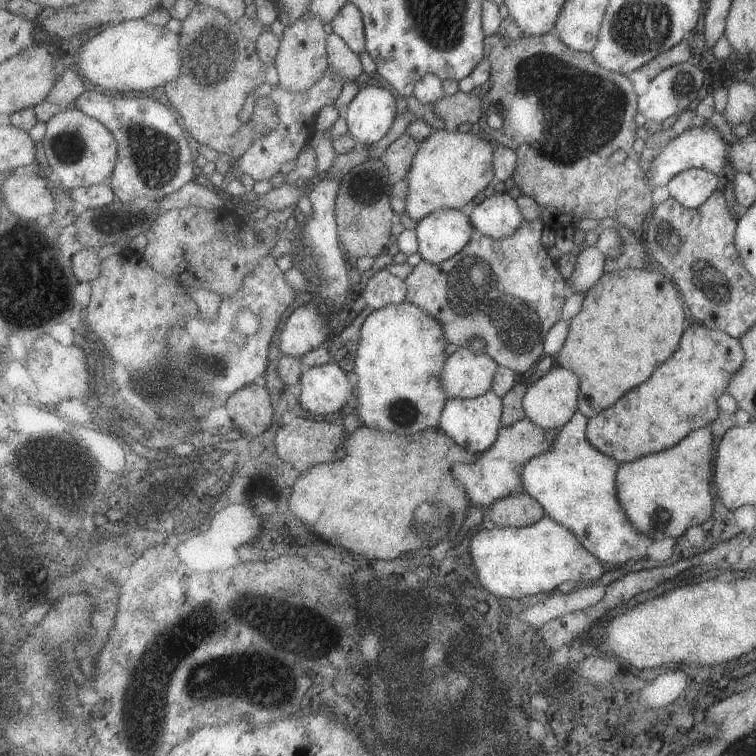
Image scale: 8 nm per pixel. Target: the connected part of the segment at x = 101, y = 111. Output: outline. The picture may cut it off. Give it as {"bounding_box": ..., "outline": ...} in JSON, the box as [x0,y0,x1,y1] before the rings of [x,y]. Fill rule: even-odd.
{"bounding_box":[74,90,196,204],"outline":[[[87,90],[75,100],[74,106],[107,126],[118,142],[119,160],[108,181],[117,200],[127,204],[147,198],[160,200],[195,180],[196,158],[187,138],[188,133],[179,124],[175,112],[151,98],[149,93],[145,98],[145,94],[101,94]]]}

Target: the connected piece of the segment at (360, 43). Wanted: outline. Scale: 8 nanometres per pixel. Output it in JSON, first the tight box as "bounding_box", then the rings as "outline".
{"bounding_box":[331,2,367,55],"outline":[[[349,2],[346,6],[343,6],[331,25],[334,33],[341,36],[341,39],[356,54],[361,55],[367,50],[364,15],[355,2]]]}

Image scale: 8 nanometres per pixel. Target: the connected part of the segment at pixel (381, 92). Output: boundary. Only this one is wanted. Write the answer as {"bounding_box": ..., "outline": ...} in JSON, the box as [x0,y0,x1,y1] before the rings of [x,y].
{"bounding_box":[346,82,397,144],"outline":[[[383,82],[360,90],[348,105],[346,121],[358,143],[375,144],[397,120],[397,94]]]}

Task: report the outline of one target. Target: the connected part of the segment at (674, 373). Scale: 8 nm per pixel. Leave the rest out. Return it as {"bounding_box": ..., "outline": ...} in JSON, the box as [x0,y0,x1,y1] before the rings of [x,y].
{"bounding_box":[586,321,743,464],"outline":[[[691,321],[679,338],[677,352],[663,362],[649,380],[627,392],[627,396],[621,397],[623,400],[619,398],[610,407],[587,419],[586,436],[599,452],[614,458],[619,464],[675,446],[692,430],[707,428],[715,420],[719,408],[716,400],[726,390],[729,379],[742,367],[743,361],[743,350],[737,339]]]}

